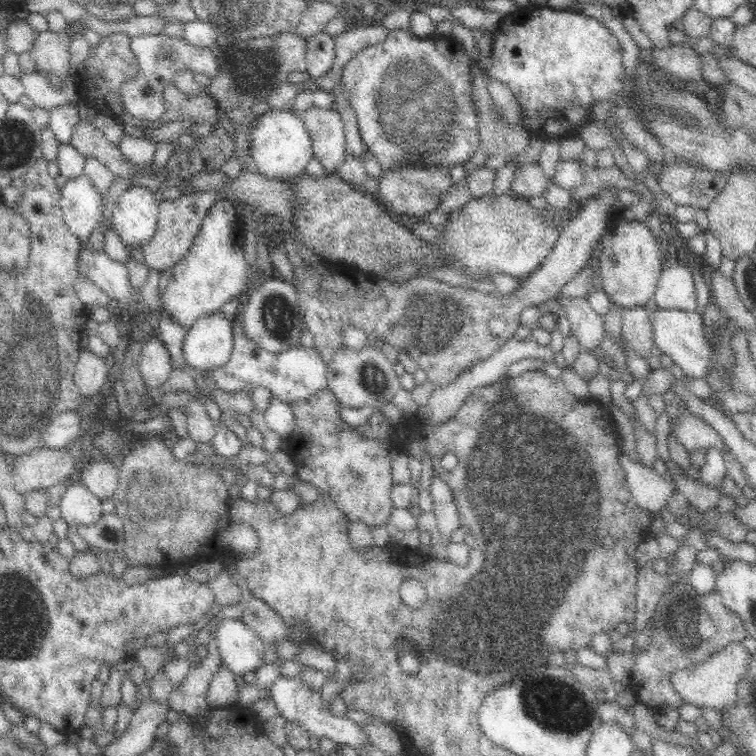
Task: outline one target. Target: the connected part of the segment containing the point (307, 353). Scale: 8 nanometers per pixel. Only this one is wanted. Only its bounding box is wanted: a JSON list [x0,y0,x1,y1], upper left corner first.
[207,323,327,402]

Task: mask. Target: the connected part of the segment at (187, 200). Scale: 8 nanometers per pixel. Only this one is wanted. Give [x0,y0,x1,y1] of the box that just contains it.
[141,192,222,272]

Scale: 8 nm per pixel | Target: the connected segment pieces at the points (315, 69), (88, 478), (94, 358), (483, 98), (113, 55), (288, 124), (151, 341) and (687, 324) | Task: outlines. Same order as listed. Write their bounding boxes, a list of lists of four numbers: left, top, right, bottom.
[[304,33,336,80],[77,461,119,502],[73,348,108,398],[464,64,532,172],[76,32,139,125],[250,109,314,182],[138,335,174,388],[645,302,708,378]]

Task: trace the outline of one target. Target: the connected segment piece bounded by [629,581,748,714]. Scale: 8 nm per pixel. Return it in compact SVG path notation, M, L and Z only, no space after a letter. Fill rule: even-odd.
M676 581L658 602L657 611L651 620L652 633L644 648L634 654L629 688L635 700L651 706L655 712L658 706L682 704L680 697L670 684L670 673L708 658L723 646L742 642L748 636L738 616L723 606L722 598L715 589L710 595L698 595L690 589L687 581Z

